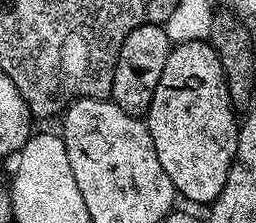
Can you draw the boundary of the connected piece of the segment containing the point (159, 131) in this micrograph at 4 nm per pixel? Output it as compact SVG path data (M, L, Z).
M204 39L176 44L163 65L163 77L155 85L155 97L147 112L147 126L163 173L171 177L178 196L193 203L212 205L227 185L227 173L237 148L238 120L229 99L223 65L215 49Z

